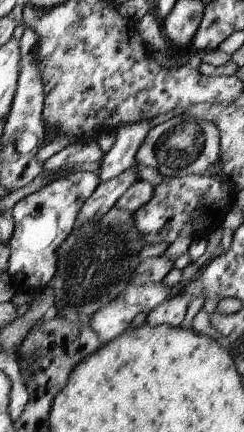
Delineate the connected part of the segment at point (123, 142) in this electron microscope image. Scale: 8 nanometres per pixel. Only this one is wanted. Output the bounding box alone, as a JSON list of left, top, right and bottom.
[98,119,151,181]

